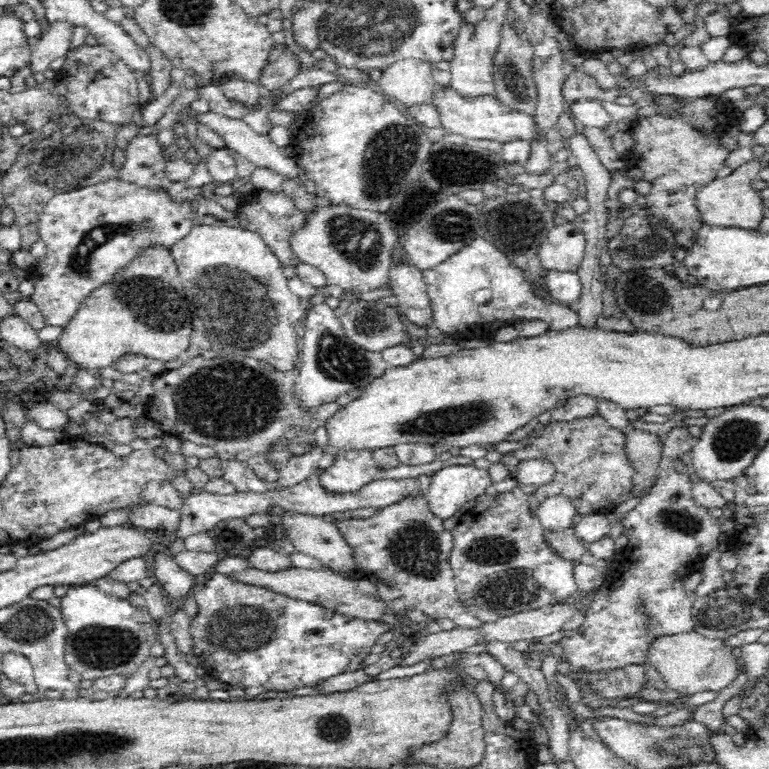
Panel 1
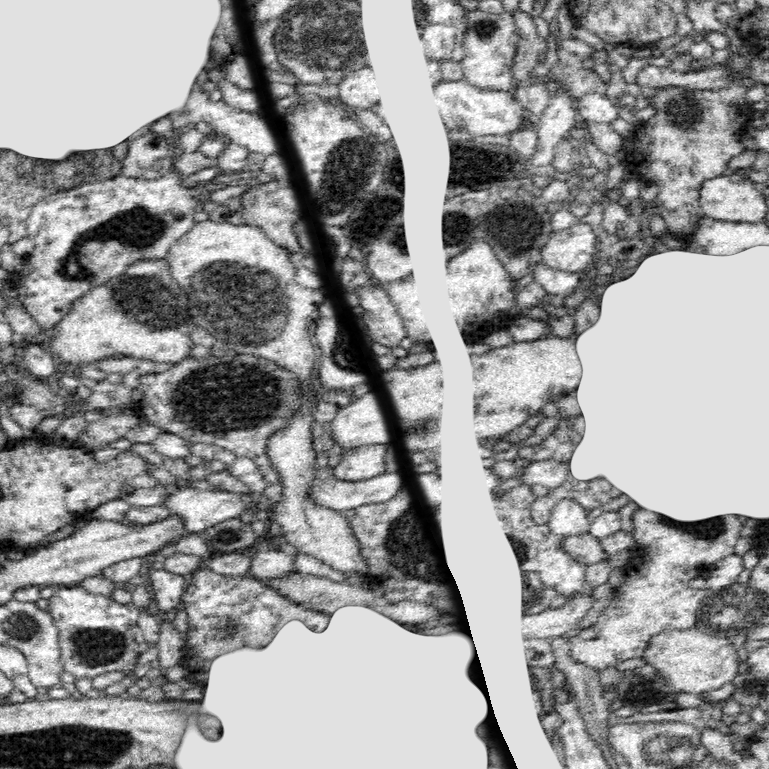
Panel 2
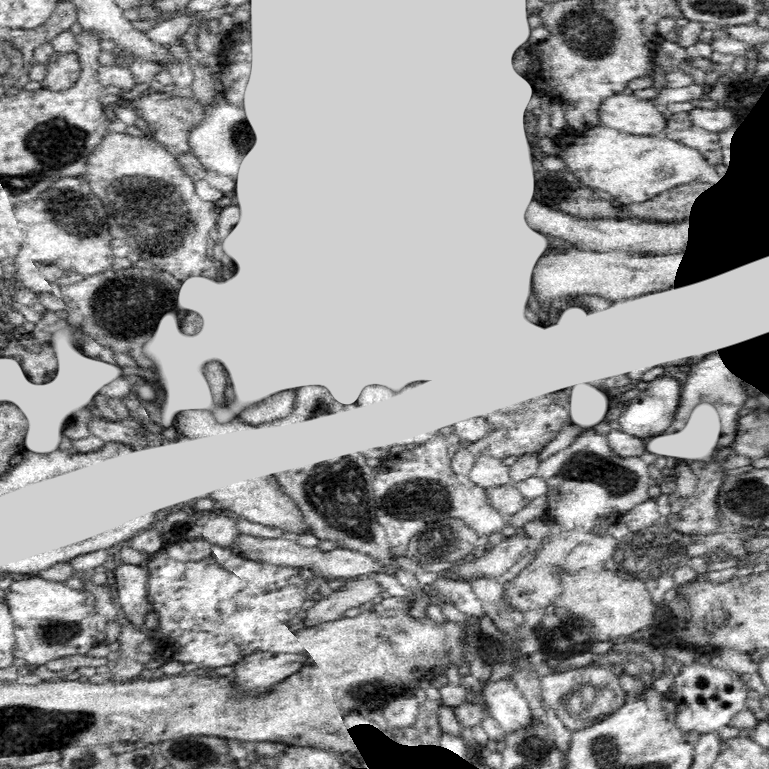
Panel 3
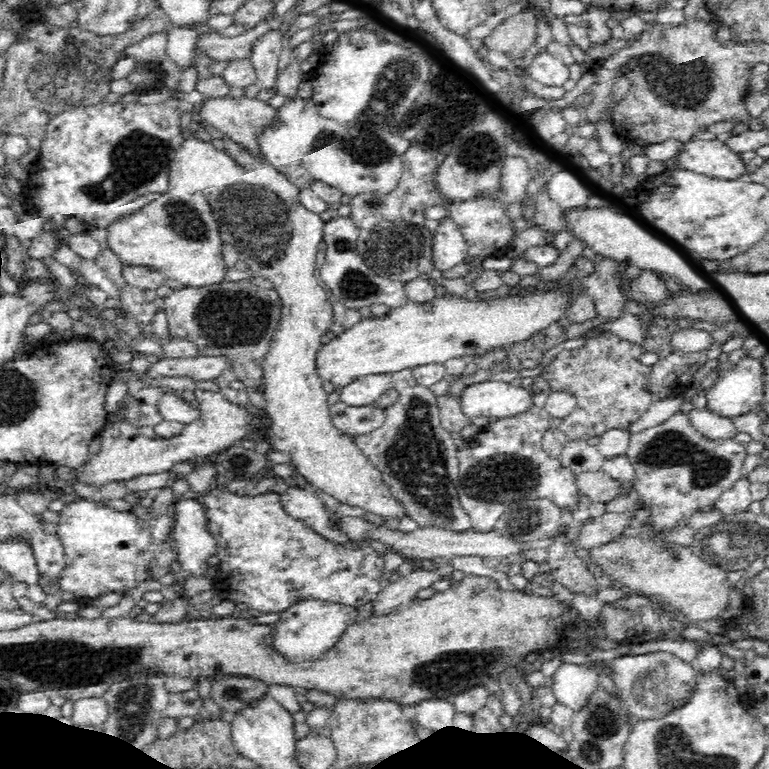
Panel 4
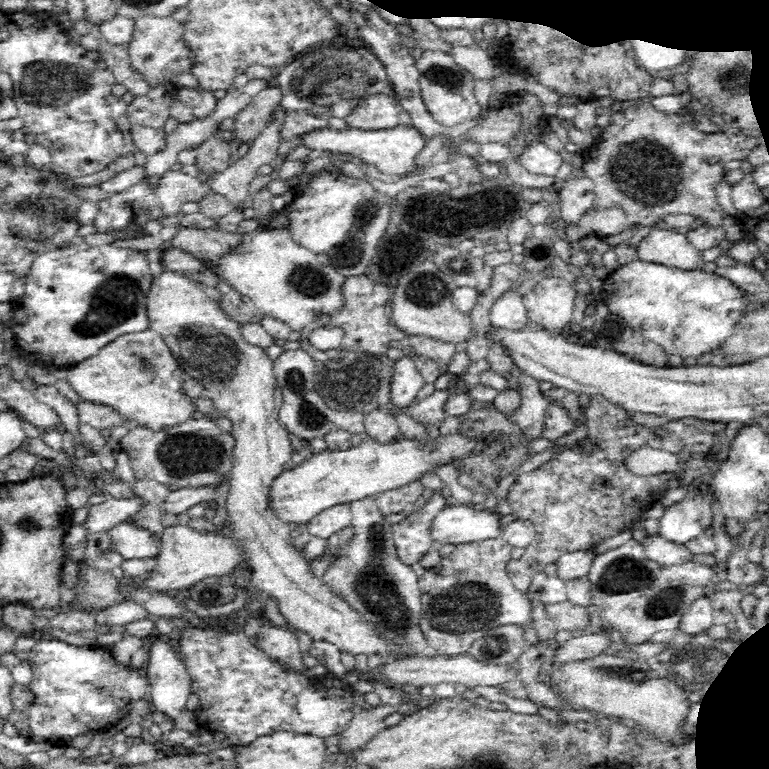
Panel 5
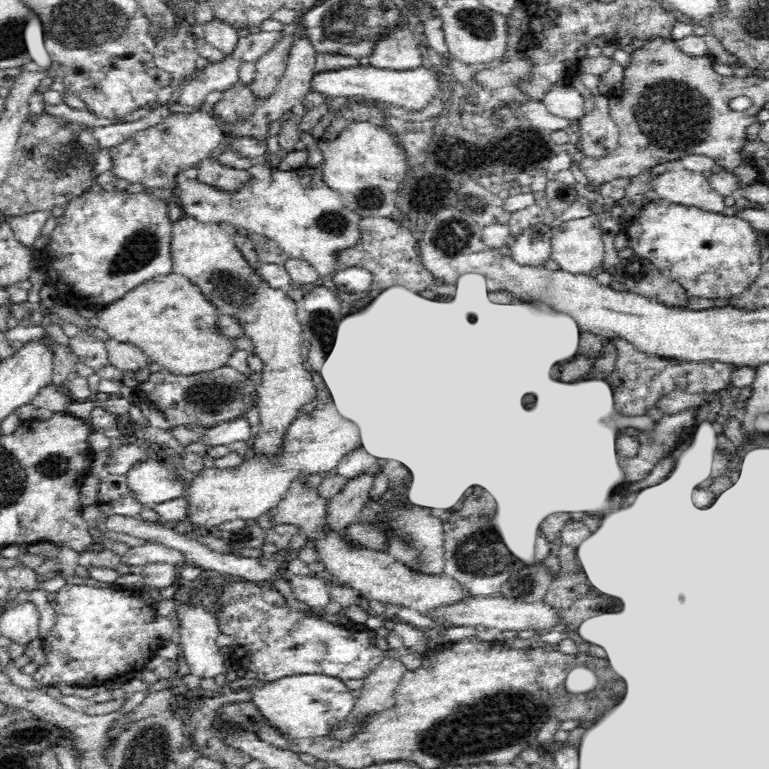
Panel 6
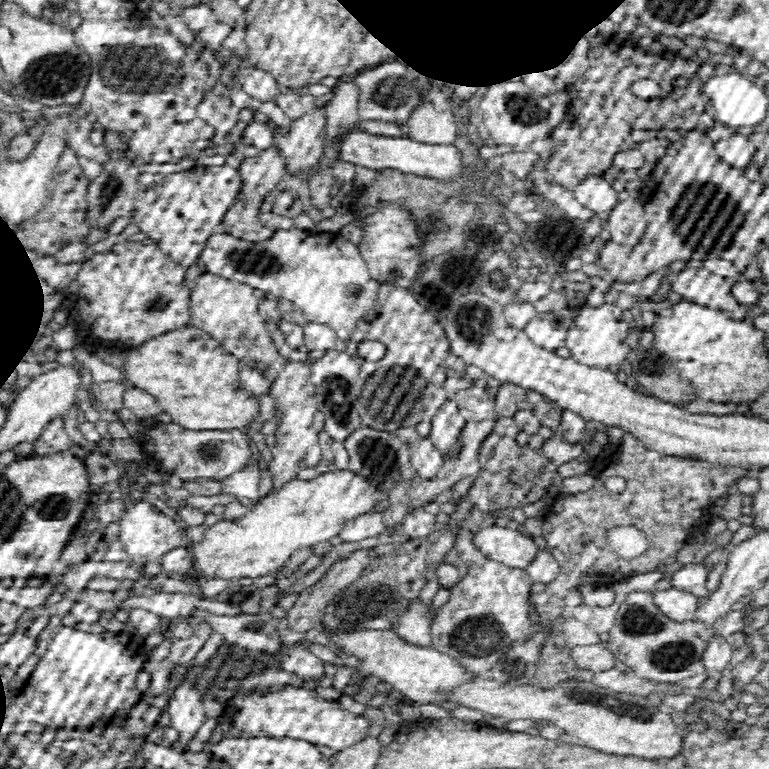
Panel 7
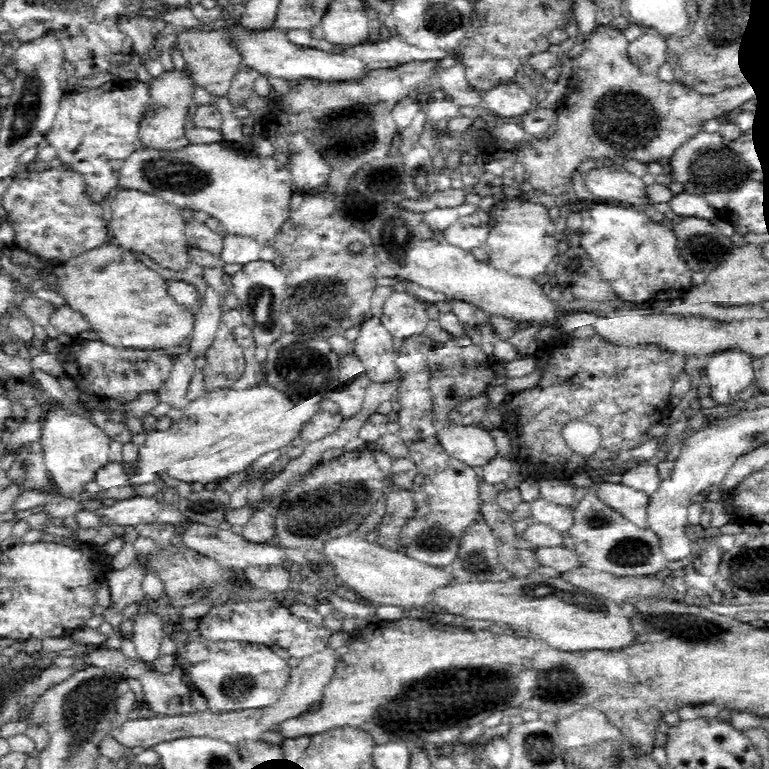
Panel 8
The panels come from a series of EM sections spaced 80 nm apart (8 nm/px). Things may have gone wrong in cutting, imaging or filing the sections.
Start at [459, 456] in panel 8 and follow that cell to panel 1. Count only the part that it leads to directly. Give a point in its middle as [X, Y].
[453, 487]

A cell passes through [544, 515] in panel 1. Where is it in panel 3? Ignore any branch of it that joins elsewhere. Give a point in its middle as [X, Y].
[488, 471]

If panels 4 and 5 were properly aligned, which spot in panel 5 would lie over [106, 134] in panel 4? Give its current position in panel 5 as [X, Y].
[83, 273]

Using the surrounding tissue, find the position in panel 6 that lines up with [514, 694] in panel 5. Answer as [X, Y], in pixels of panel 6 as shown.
[540, 637]

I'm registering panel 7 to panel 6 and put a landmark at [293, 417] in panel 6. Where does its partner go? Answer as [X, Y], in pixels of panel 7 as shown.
[298, 482]

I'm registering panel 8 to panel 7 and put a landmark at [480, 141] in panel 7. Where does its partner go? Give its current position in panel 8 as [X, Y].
[397, 49]

